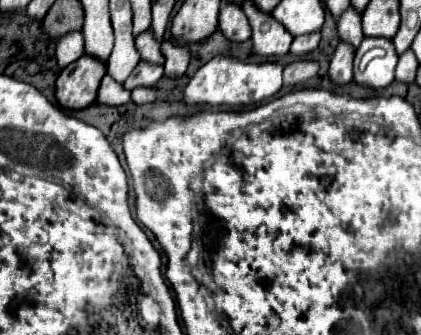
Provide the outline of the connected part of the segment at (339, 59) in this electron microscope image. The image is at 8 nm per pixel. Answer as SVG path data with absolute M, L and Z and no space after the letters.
M340 43L336 47L336 53L330 61L330 77L336 85L344 85L352 81L352 69L354 69L354 47L350 43Z

